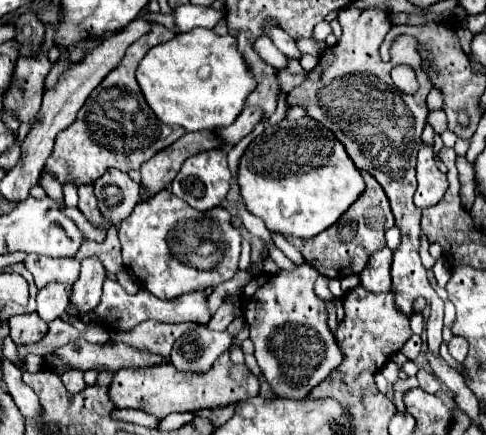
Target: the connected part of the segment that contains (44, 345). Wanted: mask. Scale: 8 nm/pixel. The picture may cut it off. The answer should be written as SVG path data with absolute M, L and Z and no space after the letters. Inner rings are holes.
M61 318L53 320L49 324L49 332L43 340L39 340L37 344L19 344L17 346L17 356L21 362L25 362L25 356L27 354L37 354L37 356L45 356L45 354L51 354L53 348L57 348L59 344L67 344L71 340L77 340L81 334L67 322L63 322Z

